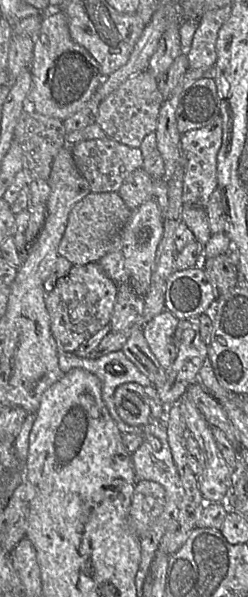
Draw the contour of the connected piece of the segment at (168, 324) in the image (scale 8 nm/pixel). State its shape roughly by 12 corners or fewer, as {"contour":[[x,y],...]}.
{"contour":[[164,310],[142,327],[151,352],[165,370],[177,357],[179,322]]}

